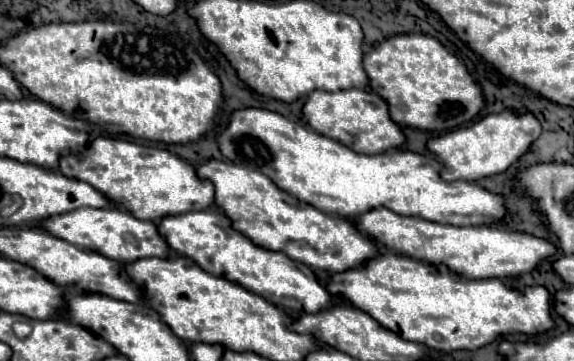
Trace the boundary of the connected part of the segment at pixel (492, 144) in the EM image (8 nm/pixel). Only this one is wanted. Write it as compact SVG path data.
M504 110L500 114L490 114L472 126L446 132L428 142L428 150L442 162L442 178L448 180L480 180L506 172L518 158L530 152L532 144L540 138L542 124L532 112L514 114Z

